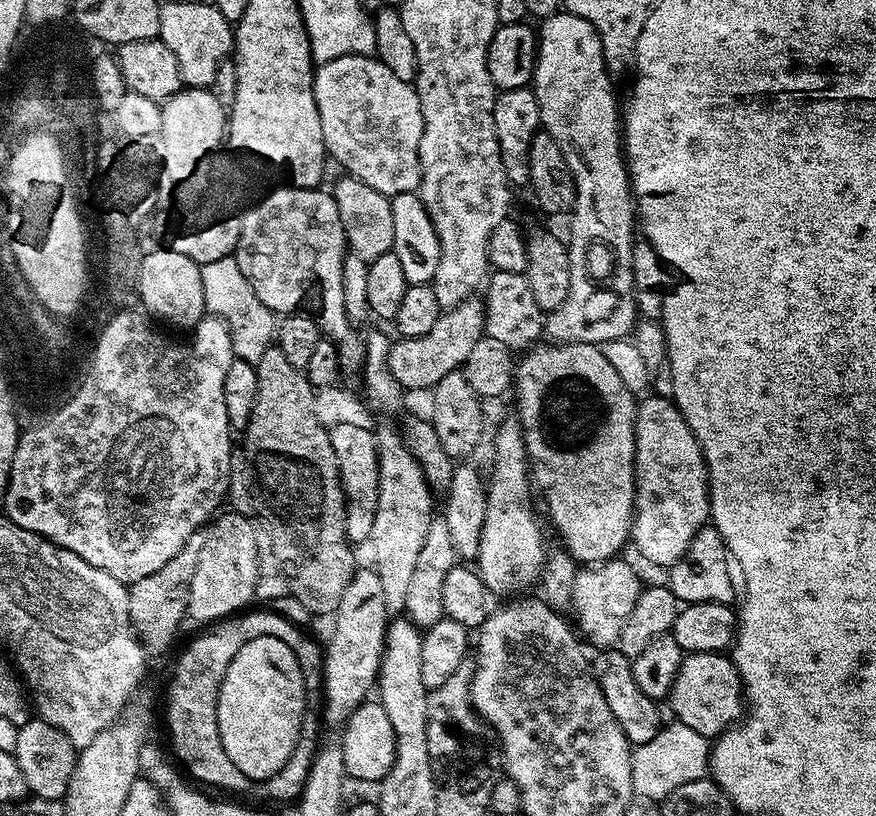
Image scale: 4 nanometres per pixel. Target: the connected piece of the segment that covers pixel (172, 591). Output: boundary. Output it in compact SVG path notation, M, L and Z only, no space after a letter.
M206 531L190 534L182 550L178 550L178 554L174 554L174 558L170 558L170 562L166 562L162 570L154 570L154 574L148 575L147 578L138 578L138 582L128 585L132 625L140 643L144 645L145 652L153 657L162 655L175 642L176 635L180 632L180 623L185 623L190 582L194 579L194 569L198 566L198 558L205 543Z

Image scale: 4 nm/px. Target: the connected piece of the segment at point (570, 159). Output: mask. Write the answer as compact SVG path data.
M558 10L553 16L543 17L541 24L544 25L538 28L536 69L532 72L530 87L538 98L538 110L540 111L540 123L543 131L552 135L554 142L558 142L558 146L562 146L562 154L566 154L566 162L576 179L576 197L574 198L574 206L570 213L572 229L569 230L568 236L566 235L568 261L570 262L570 294L566 294L564 306L545 319L544 336L554 344L595 344L602 346L611 340L625 339L631 333L628 331L635 326L636 320L638 321L636 295L632 289L634 286L634 274L630 266L630 254L632 253L634 243L634 235L632 236L632 224L634 228L634 197L632 194L632 185L628 179L628 169L626 167L624 153L622 151L622 112L618 104L616 108L616 92L612 89L614 80L608 68L604 65L604 51L602 50L600 39L594 30L594 26L590 26L590 22L586 22L586 18L578 18L573 12L565 12L563 10Z

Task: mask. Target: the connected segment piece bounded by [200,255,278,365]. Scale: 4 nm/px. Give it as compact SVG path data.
M235 255L218 258L218 262L201 264L200 273L205 309L228 327L233 357L256 365L262 354L266 354L266 350L273 347L278 323L277 313L271 312L262 302L262 298L254 294L254 286L246 282L246 274L238 270Z

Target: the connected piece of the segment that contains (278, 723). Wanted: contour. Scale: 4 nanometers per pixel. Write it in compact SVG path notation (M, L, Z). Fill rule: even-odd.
M277 637L255 638L234 655L221 679L217 700L218 734L238 771L252 782L278 775L303 726L304 679L294 650Z

